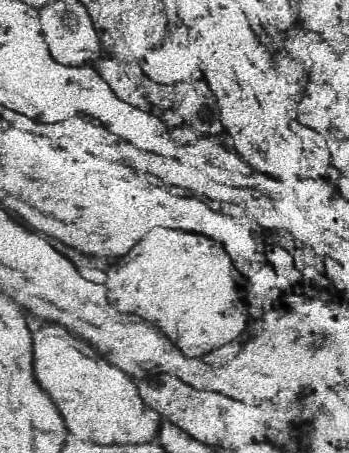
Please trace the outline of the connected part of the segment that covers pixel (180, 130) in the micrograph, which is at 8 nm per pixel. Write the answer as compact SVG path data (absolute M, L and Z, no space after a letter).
M175 127L175 129L171 129L169 135L173 135L173 139L181 145L195 145L197 143L197 137L191 127Z

